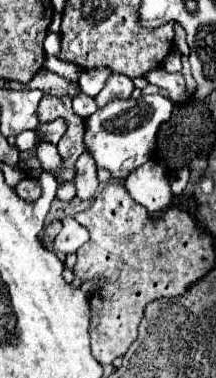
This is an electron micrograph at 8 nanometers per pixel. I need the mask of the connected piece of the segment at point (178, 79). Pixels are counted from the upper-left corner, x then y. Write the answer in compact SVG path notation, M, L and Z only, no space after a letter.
M156 68L148 72L148 82L170 92L172 102L182 102L184 100L184 76L182 74L170 74L164 68Z

